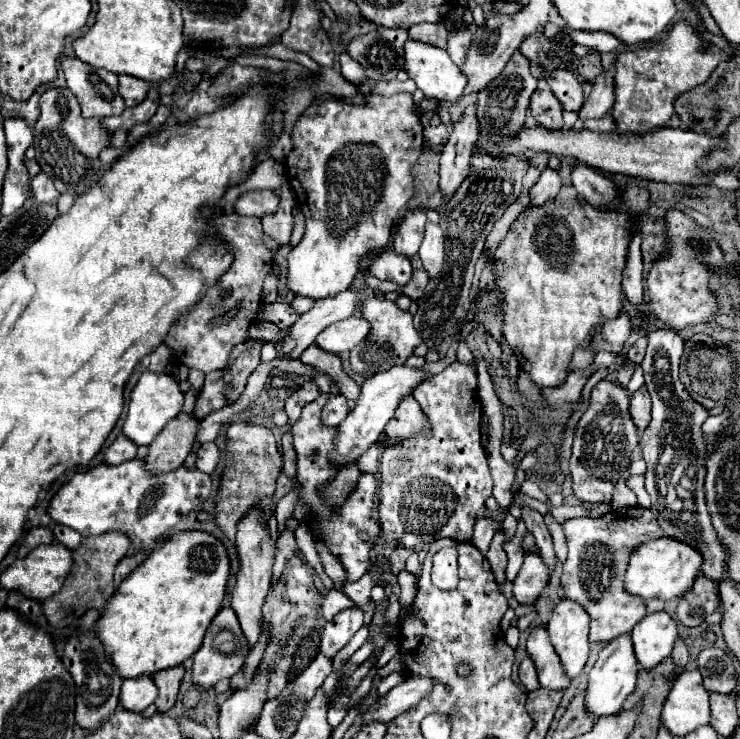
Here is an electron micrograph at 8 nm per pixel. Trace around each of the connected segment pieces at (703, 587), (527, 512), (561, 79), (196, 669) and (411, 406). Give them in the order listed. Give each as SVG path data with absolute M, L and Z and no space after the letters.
M702 572L696 576L696 584L682 596L676 608L676 618L684 626L700 626L704 618L720 608L720 592L714 580L708 580Z
M522 508L522 520L526 522L528 532L534 536L536 546L540 548L540 556L548 564L550 574L552 574L554 564L556 564L556 556L554 556L554 546L552 546L550 532L548 532L544 520L542 520L542 514L536 512L536 510L532 510L532 508Z
M564 70L556 72L556 76L552 76L552 80L548 80L548 86L552 88L554 96L560 100L564 110L578 112L582 108L584 90L572 72L564 72Z
M224 606L216 620L210 624L208 632L206 632L206 638L200 646L200 650L194 654L194 666L192 666L192 678L194 678L194 684L202 690L212 690L220 680L228 680L232 678L236 672L242 670L244 666L244 660L250 652L250 646L248 646L248 640L244 638L244 632L238 624L238 618L236 614L232 612L230 606Z
M410 396L408 400L404 400L404 404L400 404L396 416L384 428L384 434L394 440L414 438L418 434L432 436L432 426L428 422L428 416L424 416L420 404Z

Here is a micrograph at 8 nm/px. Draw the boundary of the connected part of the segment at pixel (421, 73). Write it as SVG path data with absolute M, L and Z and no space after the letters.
M408 40L404 44L404 70L410 74L410 78L416 82L416 86L424 92L426 98L436 98L440 102L450 102L450 104L456 104L462 96L464 96L464 90L466 90L466 84L468 84L468 78L460 72L460 68L450 60L448 52L442 50L442 48L436 48L436 46L430 46L430 44L422 44L422 42L414 42L414 40Z

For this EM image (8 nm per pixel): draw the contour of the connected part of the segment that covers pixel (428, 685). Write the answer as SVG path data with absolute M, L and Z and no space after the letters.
M420 676L408 678L404 684L394 686L386 696L382 696L376 704L372 704L368 708L368 712L364 714L364 722L368 722L368 720L390 722L390 720L394 720L396 716L414 708L422 698L426 698L432 692L434 684L436 682L432 678L420 678Z

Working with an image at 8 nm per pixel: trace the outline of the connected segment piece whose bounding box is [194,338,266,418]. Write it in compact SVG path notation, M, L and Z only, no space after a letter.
M252 340L240 342L230 352L230 362L226 368L220 370L218 380L206 380L202 386L198 400L196 400L196 416L204 418L210 412L216 412L240 398L246 388L248 376L256 370L260 360L260 350L266 340Z

